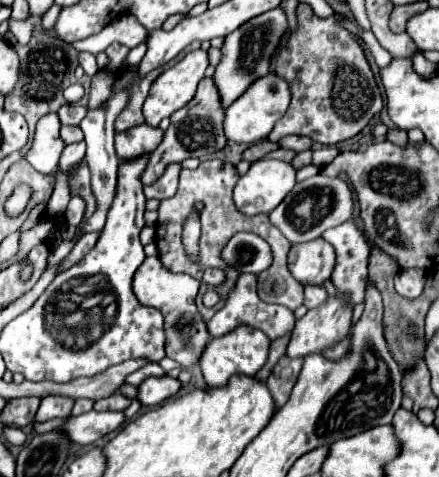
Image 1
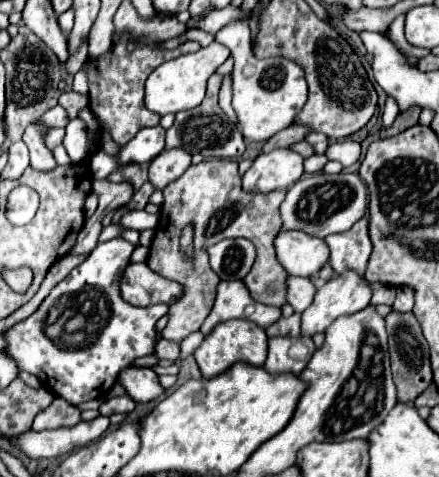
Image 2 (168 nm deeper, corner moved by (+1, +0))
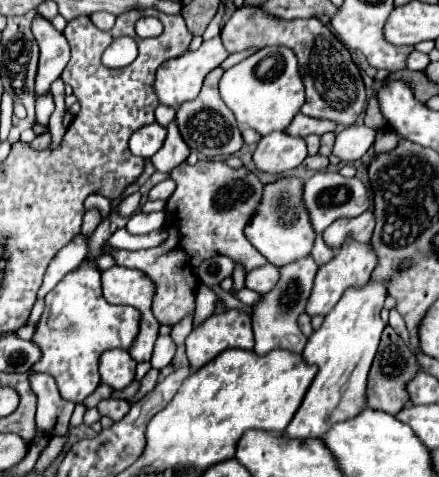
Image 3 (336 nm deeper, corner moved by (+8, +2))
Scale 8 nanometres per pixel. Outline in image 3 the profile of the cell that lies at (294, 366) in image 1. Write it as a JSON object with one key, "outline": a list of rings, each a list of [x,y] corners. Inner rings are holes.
{"outline":[[[308,256],[296,262],[290,262],[288,266],[282,266],[278,270],[280,270],[280,282],[276,282],[276,288],[272,288],[268,294],[260,294],[260,300],[252,306],[250,318],[252,318],[256,354],[266,354],[274,348],[302,352],[306,344],[306,336],[298,328],[298,316],[306,310],[318,266],[312,260],[312,256]]]}

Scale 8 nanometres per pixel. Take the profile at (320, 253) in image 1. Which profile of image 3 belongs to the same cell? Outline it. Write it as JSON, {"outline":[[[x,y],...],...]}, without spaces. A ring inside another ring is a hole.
{"outline":[[[280,178],[276,182],[264,184],[262,200],[256,206],[244,234],[248,242],[274,266],[284,266],[288,262],[296,262],[300,258],[310,256],[316,232],[312,230],[308,210],[302,202],[302,178]]]}

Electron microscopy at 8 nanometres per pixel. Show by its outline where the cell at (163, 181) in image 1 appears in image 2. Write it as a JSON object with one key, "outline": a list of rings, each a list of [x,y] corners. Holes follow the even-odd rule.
{"outline":[[[165,150],[157,158],[151,160],[149,166],[149,182],[155,190],[163,190],[175,178],[179,178],[191,164],[191,156],[183,150]]]}

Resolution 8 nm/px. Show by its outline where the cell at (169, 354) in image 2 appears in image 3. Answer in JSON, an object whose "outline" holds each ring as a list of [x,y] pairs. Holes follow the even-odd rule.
{"outline":[[[188,314],[188,318],[182,318],[174,328],[172,328],[172,338],[176,344],[184,344],[186,336],[192,332],[192,320],[194,320],[194,314]]]}

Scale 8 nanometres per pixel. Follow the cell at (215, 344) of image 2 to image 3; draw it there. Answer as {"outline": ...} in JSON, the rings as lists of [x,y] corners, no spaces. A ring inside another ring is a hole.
{"outline":[[[226,310],[212,314],[198,324],[186,338],[186,354],[194,370],[208,364],[228,348],[254,348],[254,334],[250,316],[242,310]]]}

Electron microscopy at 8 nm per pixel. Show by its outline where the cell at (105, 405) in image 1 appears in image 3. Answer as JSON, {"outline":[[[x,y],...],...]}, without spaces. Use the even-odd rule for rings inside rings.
{"outline":[[[106,398],[106,400],[102,400],[102,402],[98,404],[98,412],[100,412],[102,416],[112,418],[114,422],[122,420],[122,418],[128,414],[128,410],[130,410],[130,404],[128,404],[126,400],[112,400],[112,398]]]}

